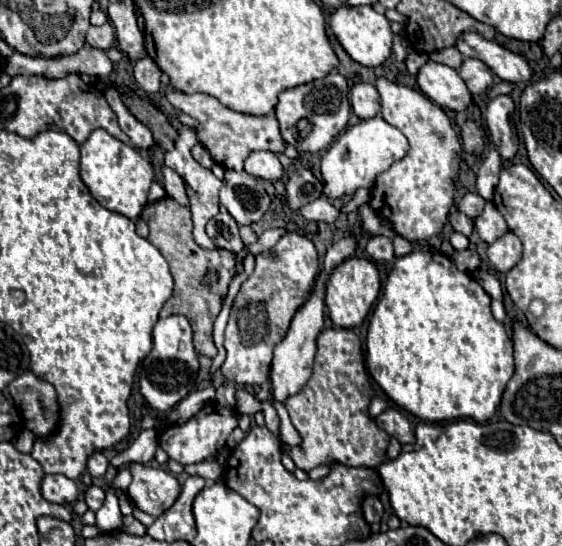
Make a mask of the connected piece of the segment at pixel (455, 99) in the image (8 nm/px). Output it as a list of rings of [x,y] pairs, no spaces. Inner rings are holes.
[[[427,61],[419,73],[417,83],[421,91],[449,111],[465,111],[471,105],[471,93],[459,73],[447,65]]]

